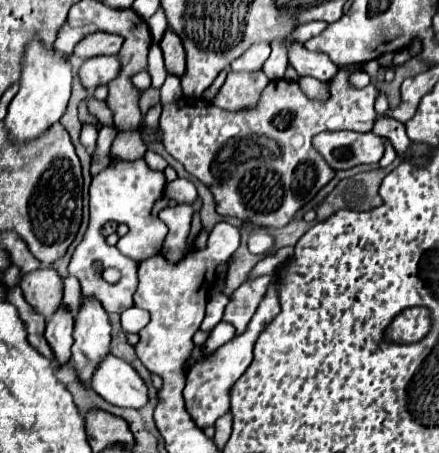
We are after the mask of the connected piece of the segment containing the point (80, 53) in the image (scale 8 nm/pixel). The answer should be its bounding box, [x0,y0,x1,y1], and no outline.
[73,33,123,59]

